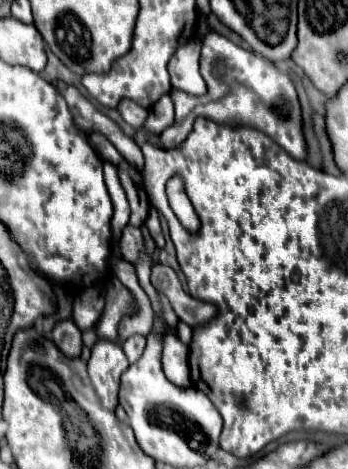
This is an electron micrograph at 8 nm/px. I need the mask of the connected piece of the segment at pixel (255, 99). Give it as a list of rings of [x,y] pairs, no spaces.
[[[207,33],[201,49],[201,75],[207,83],[207,93],[193,97],[182,91],[172,89],[171,99],[175,103],[175,123],[167,127],[159,139],[161,149],[175,149],[191,133],[193,121],[197,117],[213,119],[215,123],[227,125],[247,125],[263,131],[273,141],[277,141],[293,159],[307,159],[307,143],[303,137],[303,117],[301,103],[293,81],[275,69],[275,65],[251,51],[245,51],[231,43],[229,39]]]

